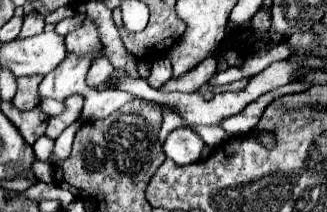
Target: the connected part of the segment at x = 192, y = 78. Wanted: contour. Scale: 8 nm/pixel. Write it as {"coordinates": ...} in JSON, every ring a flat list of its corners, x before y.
{"coordinates":[[208,57,189,72,186,71,184,75,172,77,170,81,166,81,158,91,160,93,172,93,172,91,186,91,188,93,188,91,194,91,194,89,201,87,214,73,216,73,216,59]]}

